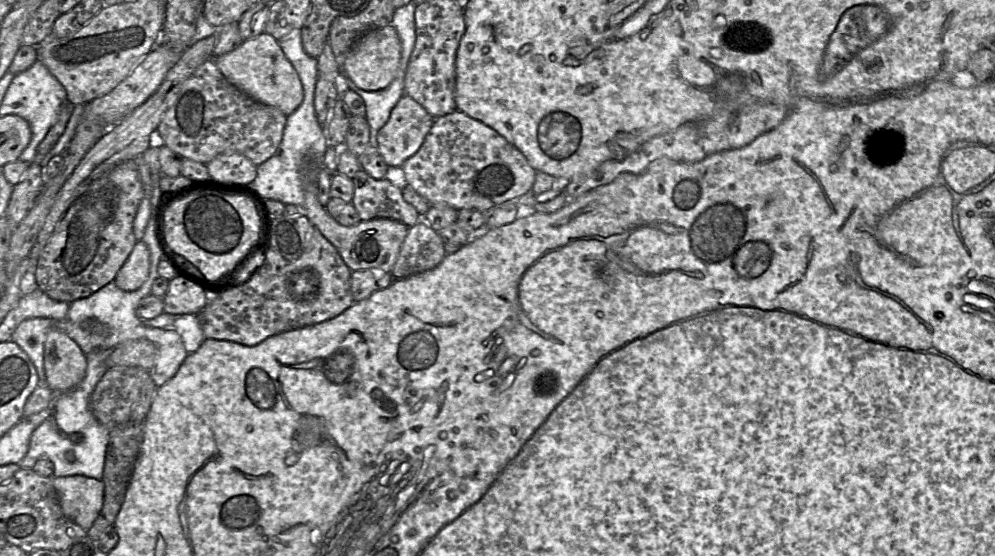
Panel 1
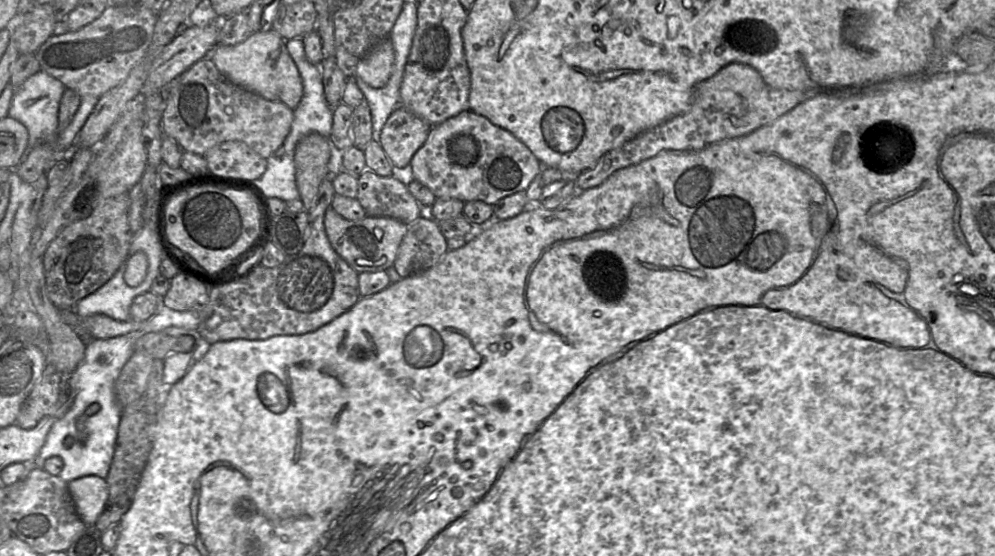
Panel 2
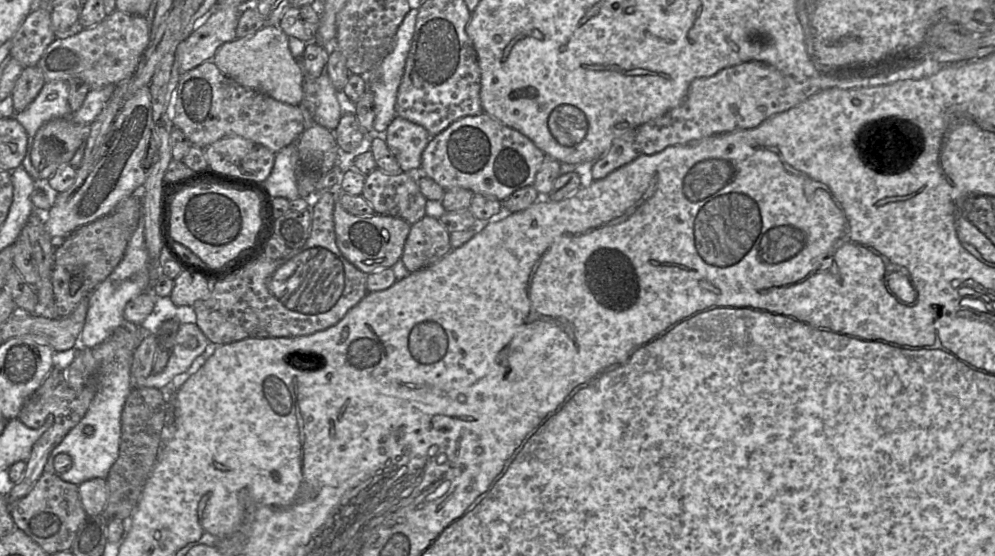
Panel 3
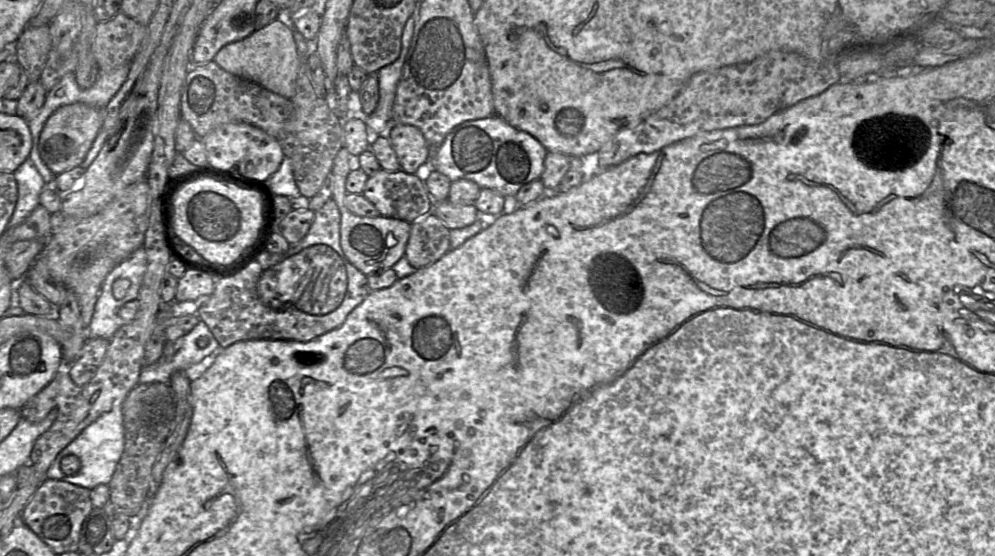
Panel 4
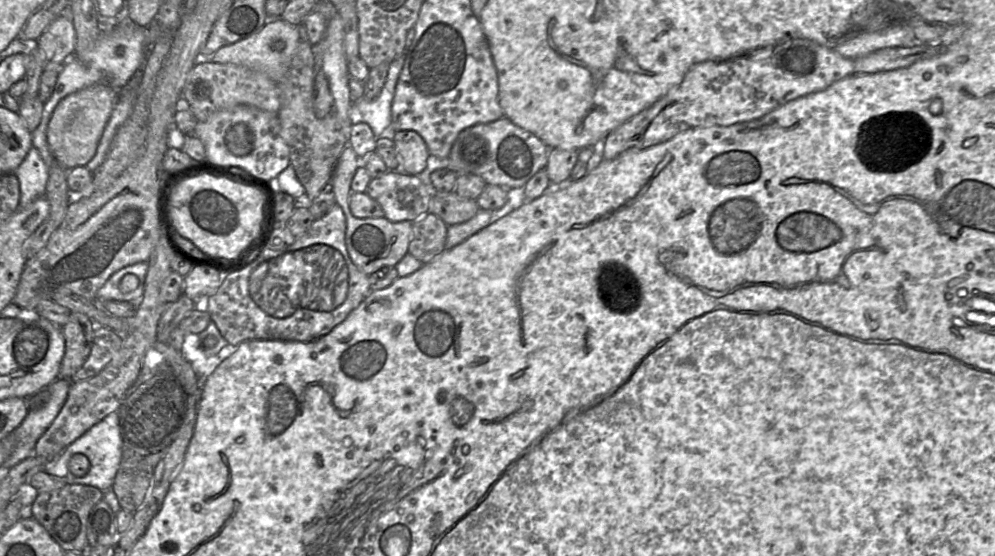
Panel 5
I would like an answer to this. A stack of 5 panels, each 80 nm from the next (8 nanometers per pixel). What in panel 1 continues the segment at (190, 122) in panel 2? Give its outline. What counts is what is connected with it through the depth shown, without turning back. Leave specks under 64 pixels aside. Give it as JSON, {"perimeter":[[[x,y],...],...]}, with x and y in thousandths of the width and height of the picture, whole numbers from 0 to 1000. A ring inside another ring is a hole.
{"perimeter":[[[214,106],[207,108],[184,149],[176,182],[166,200],[159,227],[165,261],[184,286],[204,295],[222,277],[242,277],[256,297],[266,291],[278,272],[287,225],[288,207],[277,192],[261,185],[232,151],[220,128]]]}

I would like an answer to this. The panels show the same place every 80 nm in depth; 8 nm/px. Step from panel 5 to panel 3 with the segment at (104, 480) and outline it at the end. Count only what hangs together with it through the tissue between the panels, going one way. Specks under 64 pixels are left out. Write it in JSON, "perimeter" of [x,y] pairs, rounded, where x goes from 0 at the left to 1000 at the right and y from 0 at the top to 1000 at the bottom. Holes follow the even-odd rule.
{"perimeter":[[[107,610],[104,617],[91,628],[93,644],[97,653],[97,701],[88,739],[81,757],[73,768],[62,795],[51,813],[44,849],[54,853],[54,822],[65,815],[72,824],[72,840],[64,849],[59,860],[79,874],[84,865],[109,856],[110,845],[119,824],[120,799],[122,786],[122,745],[128,712],[134,700],[134,680],[131,671],[131,653],[118,655],[113,671],[98,671],[99,658],[105,649],[113,647],[113,635],[116,631],[116,615]]]}

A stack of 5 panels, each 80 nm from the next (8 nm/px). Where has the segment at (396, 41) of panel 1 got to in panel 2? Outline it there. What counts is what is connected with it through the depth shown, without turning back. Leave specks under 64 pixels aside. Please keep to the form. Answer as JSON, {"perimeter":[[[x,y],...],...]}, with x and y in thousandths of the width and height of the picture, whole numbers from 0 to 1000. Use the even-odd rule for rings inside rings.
{"perimeter":[[[392,67],[380,76],[358,121],[358,138],[374,158],[385,158],[390,149],[397,113],[397,94]]]}

